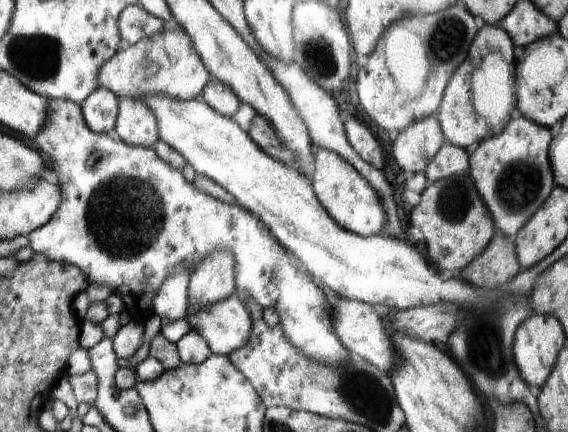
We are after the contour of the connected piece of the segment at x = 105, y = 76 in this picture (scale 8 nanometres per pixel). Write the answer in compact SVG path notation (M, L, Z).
M182 30L158 31L132 46L123 46L112 59L108 59L100 71L98 81L102 88L109 89L117 98L144 101L148 95L166 95L172 99L193 100L203 92L211 79L192 40Z

